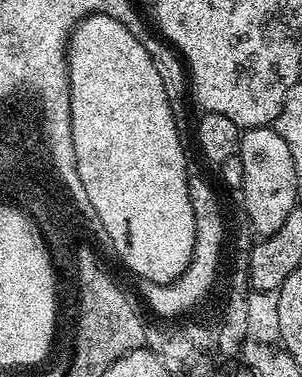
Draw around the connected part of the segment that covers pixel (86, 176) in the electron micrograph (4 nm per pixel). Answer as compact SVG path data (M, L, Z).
M86 16L75 26L71 34L66 54L68 78L71 84L71 114L73 146L77 154L77 174L81 178L81 186L85 186L89 202L93 204L95 214L102 219L105 231L111 239L110 247L115 248L123 264L131 272L140 276L140 281L153 284L170 285L189 266L193 246L195 245L195 215L193 202L189 194L189 171L187 172L187 156L183 153L183 140L179 137L180 125L175 122L175 115L169 106L169 98L165 94L165 82L161 82L161 74L145 46L128 30L124 21L112 16Z

